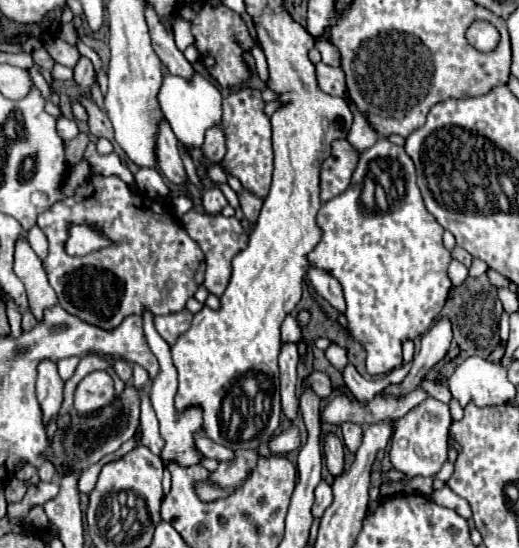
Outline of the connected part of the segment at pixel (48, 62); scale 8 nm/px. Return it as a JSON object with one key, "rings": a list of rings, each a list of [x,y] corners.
{"rings":[[[44,47],[34,51],[32,57],[37,66],[49,71],[53,69],[55,62]]]}

